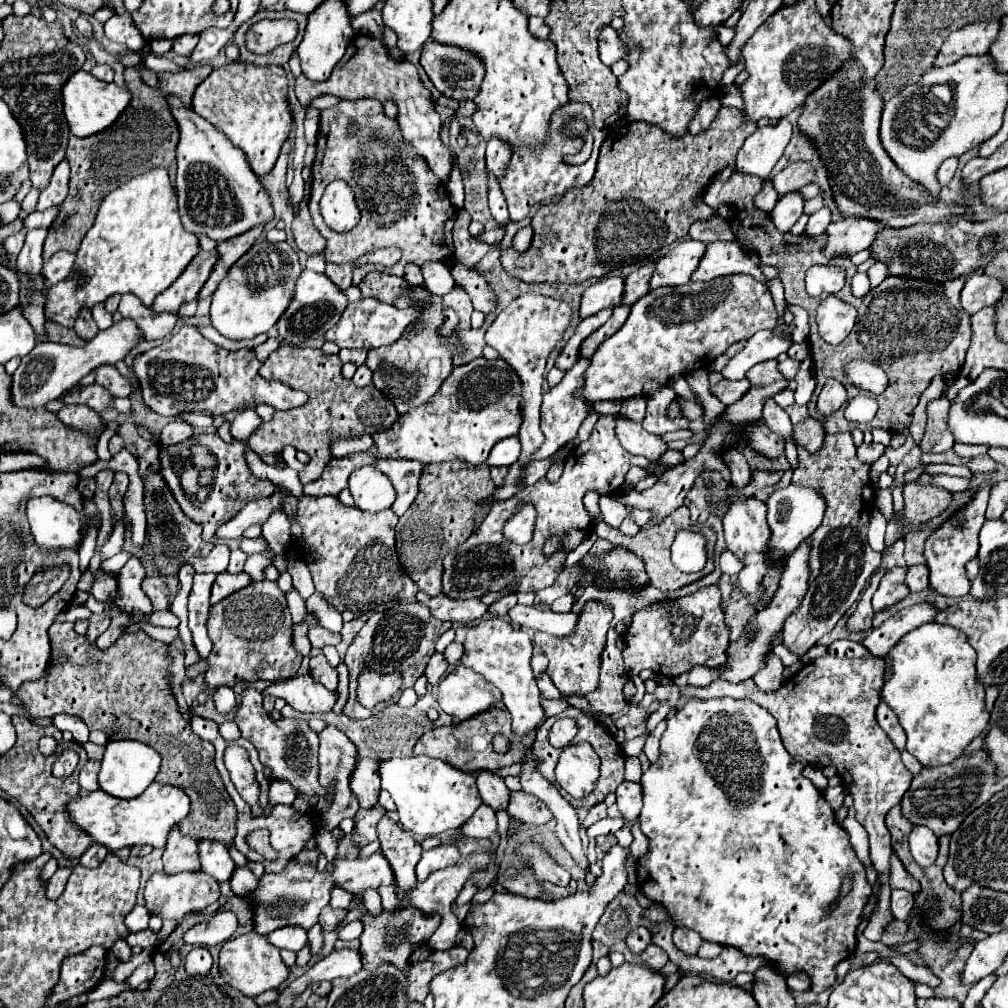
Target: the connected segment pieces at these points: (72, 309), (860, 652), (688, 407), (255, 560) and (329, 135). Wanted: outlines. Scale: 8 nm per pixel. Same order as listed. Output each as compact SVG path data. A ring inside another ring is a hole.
M162 166L134 176L118 190L110 192L100 204L94 226L88 230L76 252L78 260L74 272L50 288L46 316L72 328L82 306L90 308L112 294L126 292L136 294L150 306L162 290L176 282L200 252L198 236L184 230L180 222L176 200L176 188L170 184L168 170Z
M836 640L836 642L832 642L828 646L828 654L838 656L838 658L874 658L864 644L852 642L852 640Z
M679 397L680 405L682 408L682 416L692 422L692 420L696 420L699 417L703 416L703 408L700 404L696 404L694 402L690 402L689 400L684 400L684 398ZM693 403L693 404L687 404Z
M252 556L252 558L246 560L244 570L252 576L252 582L254 582L254 580L264 578L264 576L262 576L262 570L264 570L264 566L268 566L268 564L270 564L268 558L264 558L264 556Z
M342 100L336 106L322 110L316 148L318 152L312 164L312 194L308 206L314 218L314 226L326 238L326 262L352 264L354 286L358 286L358 282L372 270L404 276L406 262L422 266L428 260L448 260L452 256L452 226L456 220L456 208L446 198L446 186L430 172L422 156L410 154L406 144L402 142L392 142L390 120L384 116L384 108L378 100ZM350 120L356 120L356 124L360 126L360 134L354 138L348 138L344 134L344 128ZM334 180L348 182L358 194L362 220L350 232L334 232L330 226L326 226L318 208L324 188ZM390 246L402 250L402 258L392 268L386 268L382 264L354 264L360 256Z

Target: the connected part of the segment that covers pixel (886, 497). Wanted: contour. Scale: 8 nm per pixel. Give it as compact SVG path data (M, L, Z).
M882 489L875 491L875 493L875 506L881 510L888 521L892 520L894 516L894 509L891 490Z

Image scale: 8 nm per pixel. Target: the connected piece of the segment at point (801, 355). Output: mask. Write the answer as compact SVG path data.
M794 342L790 346L790 356L796 358L796 360L806 360L810 356L810 350L808 350L808 344L806 342Z

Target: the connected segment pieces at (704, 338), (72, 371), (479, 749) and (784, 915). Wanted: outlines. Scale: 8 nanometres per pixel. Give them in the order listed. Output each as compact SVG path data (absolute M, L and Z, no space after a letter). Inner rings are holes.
M748 274L720 276L708 282L688 282L684 286L654 288L632 306L626 324L594 352L592 364L586 372L586 386L582 396L592 404L596 400L626 400L632 396L648 396L674 382L678 376L686 376L698 368L710 366L710 362L724 354L734 342L748 340L752 334L764 328L774 330L774 326L776 310L768 286Z
M122 318L106 330L100 330L86 346L74 348L56 342L40 342L30 354L26 354L12 376L12 398L20 408L38 408L46 406L50 400L56 400L66 390L74 388L84 376L88 376L100 364L116 364L124 360L140 342L142 330L130 318Z
M498 704L498 708L490 708L490 712L482 712L482 716L474 716L474 720L460 722L458 726L446 726L446 728L434 728L428 730L414 746L414 754L426 754L432 758L440 758L444 762L450 762L454 768L462 772L478 772L478 770L498 770L504 766L512 766L520 760L520 748L518 740L512 744L512 732L510 732L510 714L506 712L504 704ZM494 736L506 736L510 740L510 750L506 754L496 754L492 748Z
M692 698L684 708L680 708L670 720L668 728L662 734L660 740L660 758L656 764L652 764L642 774L642 788L644 788L644 806L640 810L640 830L650 840L650 850L644 858L638 860L638 886L640 890L654 902L668 908L668 912L676 918L680 926L686 926L694 932L698 932L704 940L722 944L722 946L736 946L738 950L752 954L752 956L766 956L770 962L776 962L776 966L784 974L792 972L806 972L812 978L812 990L822 992L830 988L836 982L834 966L848 958L856 948L856 926L860 922L862 908L866 900L872 894L872 886L866 882L864 866L856 858L848 834L838 826L834 818L834 810L824 800L822 792L814 788L810 780L802 776L802 764L790 756L778 736L776 720L766 708L760 708L758 704L750 700L732 700L732 698L712 698L712 700L698 700ZM846 876L852 876L852 890L844 896L844 902L830 914L828 906L840 898L840 886Z

